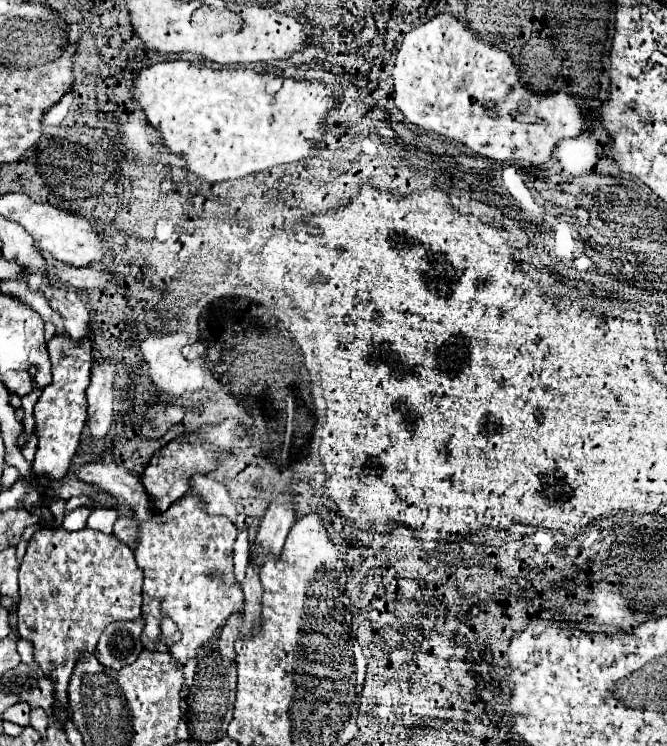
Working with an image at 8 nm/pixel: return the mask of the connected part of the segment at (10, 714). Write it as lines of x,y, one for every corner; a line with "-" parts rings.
16,703
16,705
12,705
10,709
4,711
2,719
4,719
4,721
12,721
12,723
16,723
16,725
20,725
20,727
26,727
28,721
30,721
28,715
30,715
28,703

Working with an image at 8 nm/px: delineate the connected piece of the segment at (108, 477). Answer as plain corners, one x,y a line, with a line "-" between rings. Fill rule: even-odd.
94,461
86,463
74,471
78,479
92,483
110,495
124,499
134,509
138,517
138,533
140,543
134,551
138,567
144,571
144,605
142,615
146,627
142,631
142,643
146,649
166,647
156,643
160,633
160,621
164,617
172,617
178,629
182,631
182,639
170,647
172,657
178,663
186,663
196,655
196,649
204,645
222,625
224,621
244,607
242,589
234,581
232,573
232,557
234,557
234,541
236,527
224,515
210,515
204,509
204,499
200,495
184,495
180,501
172,503
168,511
154,513
154,505
140,481
140,475
130,473
118,461
-
206,569
218,569
224,575
210,579
204,575

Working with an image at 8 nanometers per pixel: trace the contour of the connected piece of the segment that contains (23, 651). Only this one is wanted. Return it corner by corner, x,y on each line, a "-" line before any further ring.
20,637
18,643
16,643
16,649
18,649
18,653
20,653
24,663
32,663
34,661
34,657
32,657
32,643
28,639

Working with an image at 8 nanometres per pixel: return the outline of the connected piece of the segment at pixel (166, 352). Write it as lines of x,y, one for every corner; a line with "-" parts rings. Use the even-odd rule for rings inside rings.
186,331
166,333
166,335
148,335
140,349
142,355
150,367
150,381
156,389
170,393
170,395
182,395
182,393
194,393
204,385
204,367
200,361
188,361
182,355
182,347
188,343
190,335

